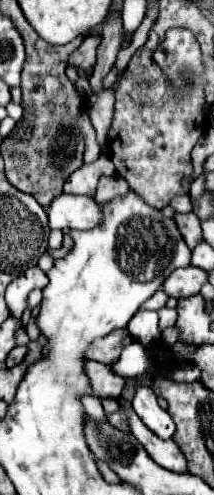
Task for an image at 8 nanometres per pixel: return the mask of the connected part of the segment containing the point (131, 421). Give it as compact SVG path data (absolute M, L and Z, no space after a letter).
M120 401L120 411L126 415L128 419L128 425L130 425L130 433L142 443L142 447L146 449L146 453L158 463L162 465L164 469L170 469L170 471L176 471L176 473L184 473L188 471L186 469L186 459L182 455L182 451L178 449L178 445L168 439L160 439L158 435L154 435L142 421L140 417L136 415L136 411L132 409L130 403L124 403Z

